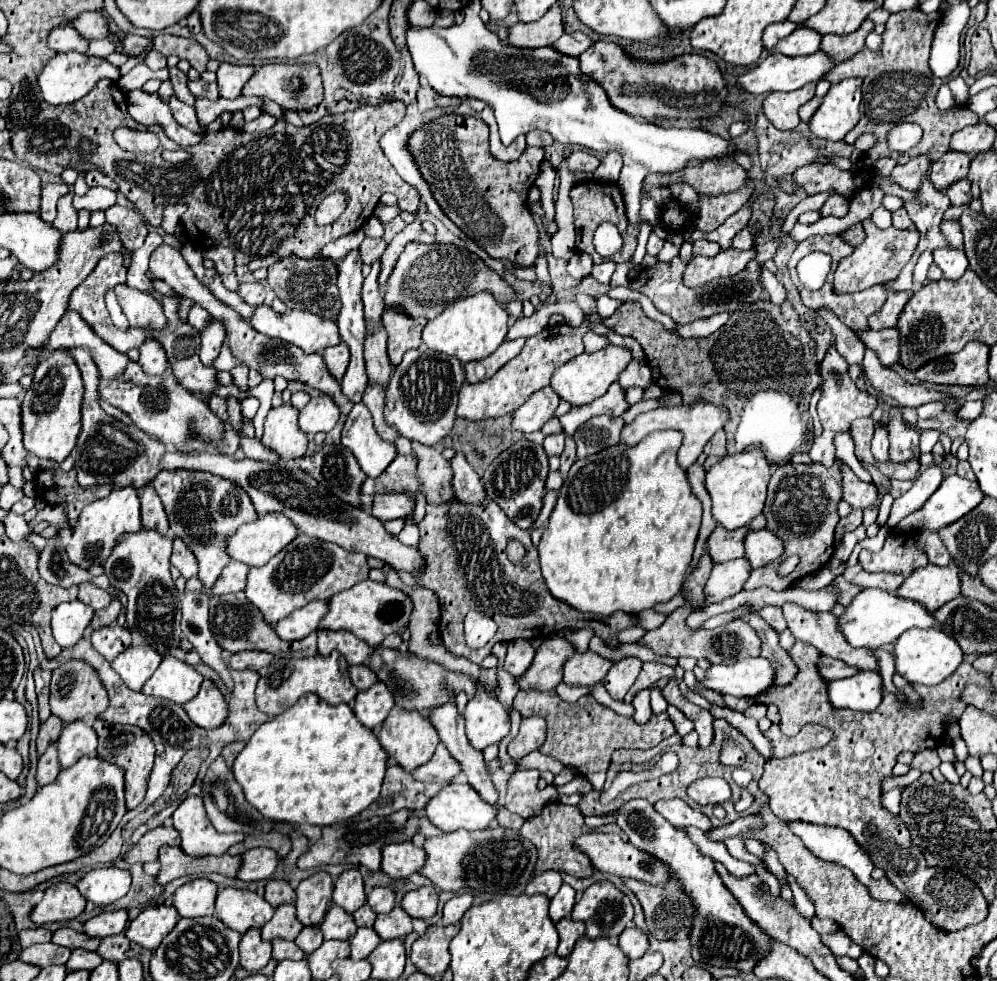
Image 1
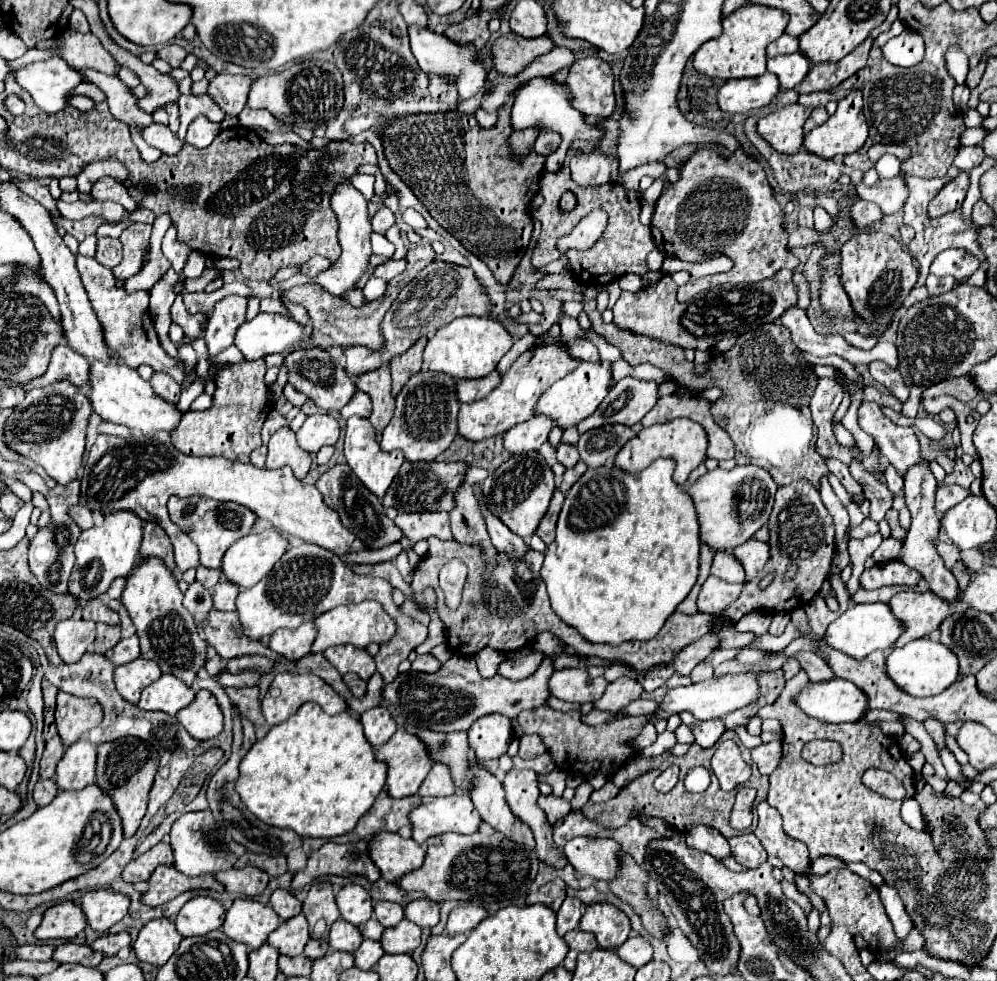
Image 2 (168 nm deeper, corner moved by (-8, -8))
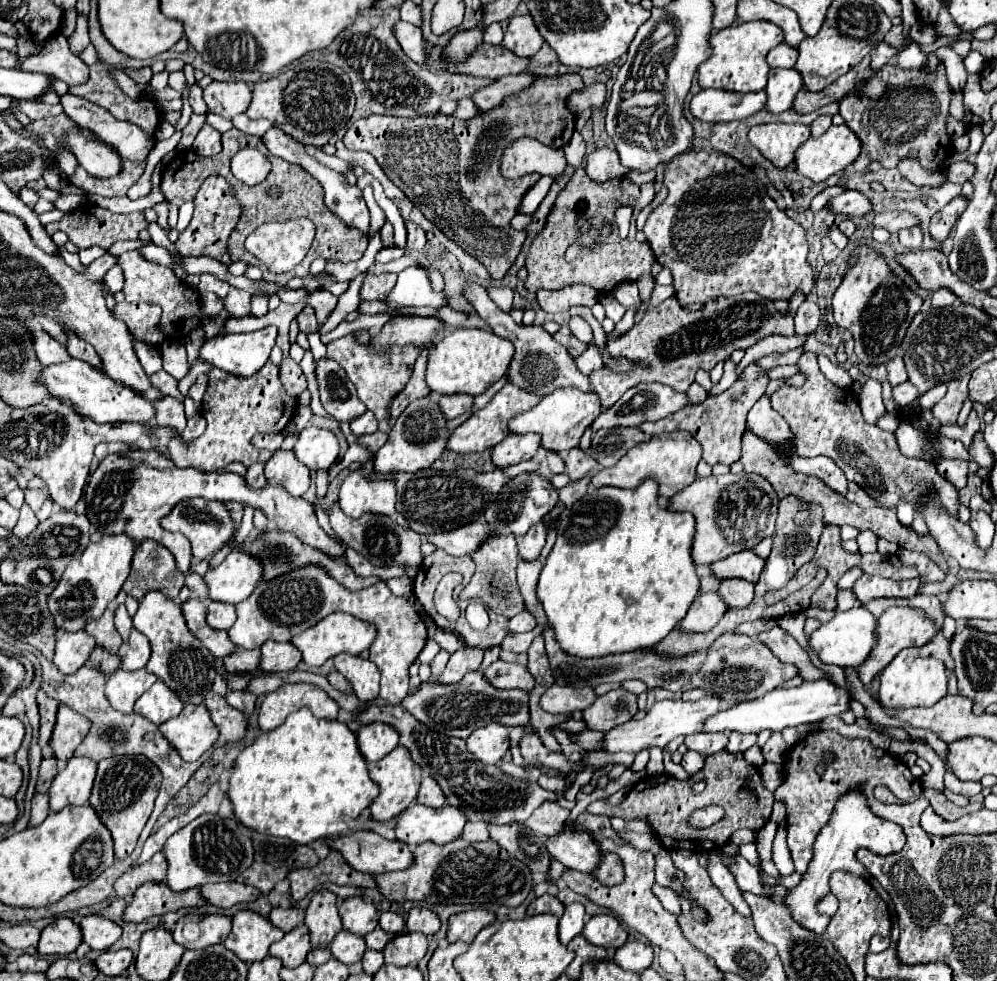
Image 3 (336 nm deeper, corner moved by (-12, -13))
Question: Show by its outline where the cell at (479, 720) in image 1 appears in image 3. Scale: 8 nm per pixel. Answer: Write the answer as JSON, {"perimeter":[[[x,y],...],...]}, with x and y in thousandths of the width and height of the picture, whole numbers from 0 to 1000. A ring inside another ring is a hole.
{"perimeter":[[[490,737],[470,749],[468,764],[486,780],[501,778],[507,766],[511,766],[511,745],[501,737]]]}

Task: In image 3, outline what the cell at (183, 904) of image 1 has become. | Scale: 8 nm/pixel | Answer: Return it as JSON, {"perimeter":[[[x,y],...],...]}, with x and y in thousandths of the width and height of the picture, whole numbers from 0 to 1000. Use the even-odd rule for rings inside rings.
{"perimeter":[[[186,933],[178,939],[174,957],[186,967],[208,967],[224,961],[232,946],[233,936],[226,933]]]}

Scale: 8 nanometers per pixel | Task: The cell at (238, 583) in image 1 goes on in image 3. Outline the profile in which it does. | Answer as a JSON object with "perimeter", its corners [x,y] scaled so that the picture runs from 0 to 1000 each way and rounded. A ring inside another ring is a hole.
{"perimeter":[[[212,613],[208,617],[208,637],[212,637],[212,641],[228,643],[234,635],[236,635],[236,619],[234,617],[218,615],[218,613]]]}

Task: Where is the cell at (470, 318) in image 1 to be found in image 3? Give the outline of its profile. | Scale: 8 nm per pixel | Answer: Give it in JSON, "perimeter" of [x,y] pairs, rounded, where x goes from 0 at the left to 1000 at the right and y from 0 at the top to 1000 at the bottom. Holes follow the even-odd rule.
{"perimeter":[[[456,335],[432,354],[428,366],[428,394],[442,403],[482,403],[496,388],[501,388],[515,364],[515,352],[482,335]]]}

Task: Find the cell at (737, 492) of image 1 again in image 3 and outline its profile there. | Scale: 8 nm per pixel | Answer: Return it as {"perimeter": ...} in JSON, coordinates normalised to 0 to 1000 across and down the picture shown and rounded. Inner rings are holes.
{"perimeter":[[[729,482],[723,486],[697,488],[683,503],[673,507],[671,519],[691,521],[697,525],[697,549],[693,554],[693,568],[697,576],[713,576],[745,560],[755,560],[763,549],[777,543],[779,503],[767,486],[757,482]]]}

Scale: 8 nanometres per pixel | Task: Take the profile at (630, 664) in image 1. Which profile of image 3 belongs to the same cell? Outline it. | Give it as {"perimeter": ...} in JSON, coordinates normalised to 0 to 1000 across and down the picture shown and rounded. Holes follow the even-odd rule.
{"perimeter":[[[617,702],[607,706],[605,710],[599,710],[597,717],[585,725],[585,735],[589,743],[609,747],[609,743],[615,743],[635,733],[637,727],[639,727],[639,708],[627,702]]]}

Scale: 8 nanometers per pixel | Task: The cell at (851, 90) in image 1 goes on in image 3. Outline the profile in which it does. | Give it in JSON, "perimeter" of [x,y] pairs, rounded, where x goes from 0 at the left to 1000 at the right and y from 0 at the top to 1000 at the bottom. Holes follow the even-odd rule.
{"perimeter":[[[834,127],[823,140],[811,140],[797,154],[797,174],[815,187],[844,176],[862,158],[862,142],[850,127]]]}

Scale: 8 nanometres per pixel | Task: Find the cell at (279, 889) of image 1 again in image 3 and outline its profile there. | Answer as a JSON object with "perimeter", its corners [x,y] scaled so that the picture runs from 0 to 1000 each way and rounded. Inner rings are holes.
{"perimeter":[[[292,923],[292,925],[276,925],[272,931],[270,931],[270,939],[280,945],[284,951],[290,951],[294,945],[298,945],[300,941],[304,941],[304,927],[298,925],[298,923]]]}

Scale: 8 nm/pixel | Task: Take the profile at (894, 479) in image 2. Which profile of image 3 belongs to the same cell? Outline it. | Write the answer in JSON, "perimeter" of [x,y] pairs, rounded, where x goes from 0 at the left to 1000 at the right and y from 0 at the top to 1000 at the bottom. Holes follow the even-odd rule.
{"perimeter":[[[904,511],[902,517],[900,517],[900,529],[902,529],[902,533],[906,537],[914,537],[916,527],[918,527],[918,521],[914,519],[914,515],[910,515],[910,511]]]}

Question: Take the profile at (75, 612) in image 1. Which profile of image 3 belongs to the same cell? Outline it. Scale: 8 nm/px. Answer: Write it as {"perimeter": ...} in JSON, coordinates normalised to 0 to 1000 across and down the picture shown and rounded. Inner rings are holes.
{"perimeter":[[[85,643],[61,645],[57,651],[53,676],[61,686],[71,688],[87,676],[93,662],[95,662],[95,651],[91,651]]]}

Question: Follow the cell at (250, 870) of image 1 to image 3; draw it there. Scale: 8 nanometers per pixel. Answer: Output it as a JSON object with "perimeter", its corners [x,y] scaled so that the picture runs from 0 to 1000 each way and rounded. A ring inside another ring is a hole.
{"perimeter":[[[232,898],[232,900],[216,900],[216,902],[204,902],[202,914],[222,927],[230,927],[240,920],[252,920],[260,914],[258,906],[252,906],[250,902]]]}

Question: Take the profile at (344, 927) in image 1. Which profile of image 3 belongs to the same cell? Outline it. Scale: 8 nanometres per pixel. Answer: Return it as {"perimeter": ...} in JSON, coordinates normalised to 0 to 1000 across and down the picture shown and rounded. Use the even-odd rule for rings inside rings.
{"perimeter":[[[342,949],[334,961],[332,961],[332,971],[336,978],[340,978],[344,984],[354,984],[362,980],[366,971],[366,957],[360,953],[354,953],[350,949]]]}

